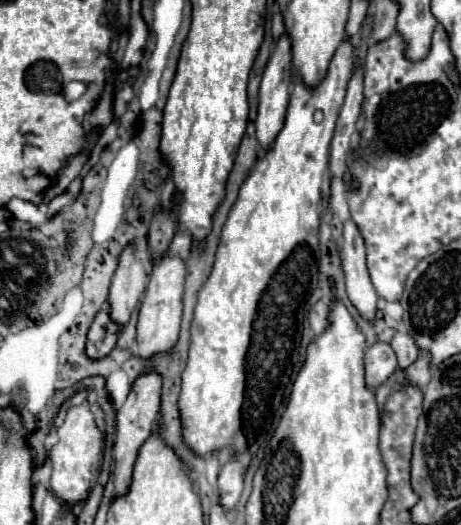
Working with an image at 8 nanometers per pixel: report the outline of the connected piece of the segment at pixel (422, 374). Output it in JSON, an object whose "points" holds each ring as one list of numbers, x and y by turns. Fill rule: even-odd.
{"points":[[422,354,410,368,404,370,404,376,412,386,424,388,430,382,430,354]]}

